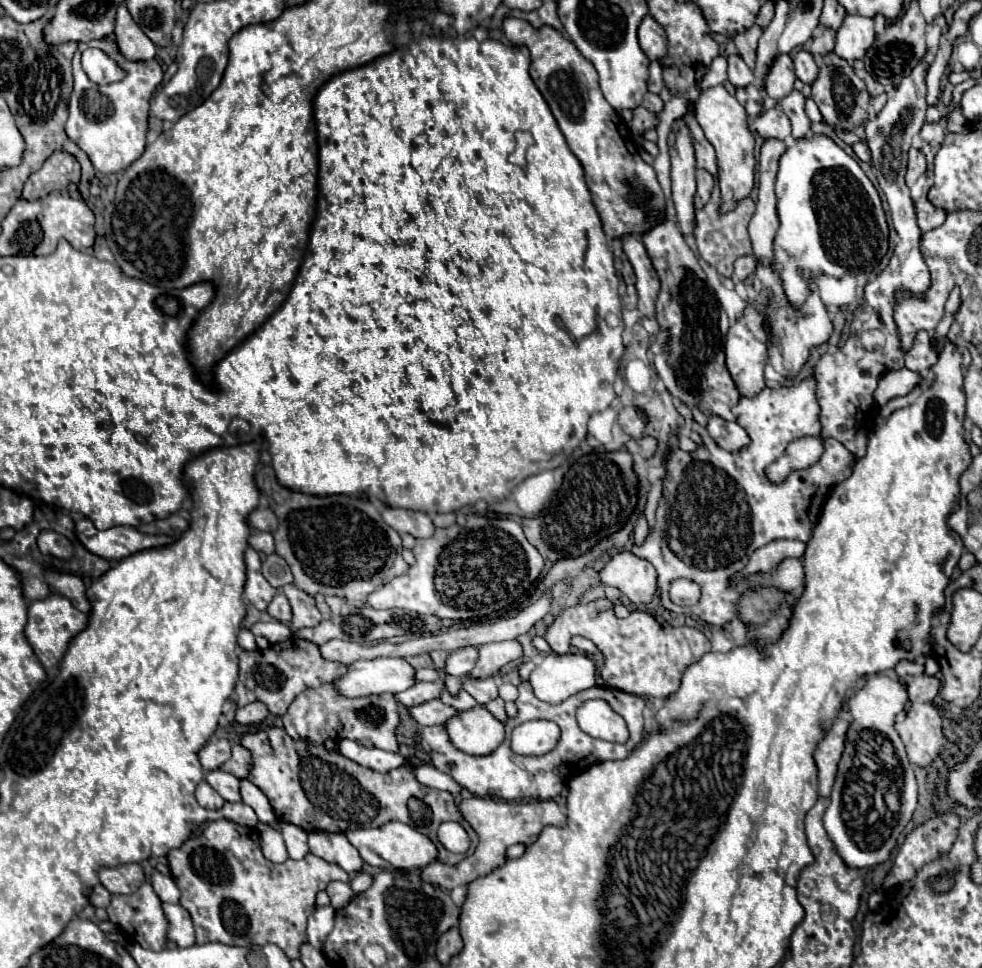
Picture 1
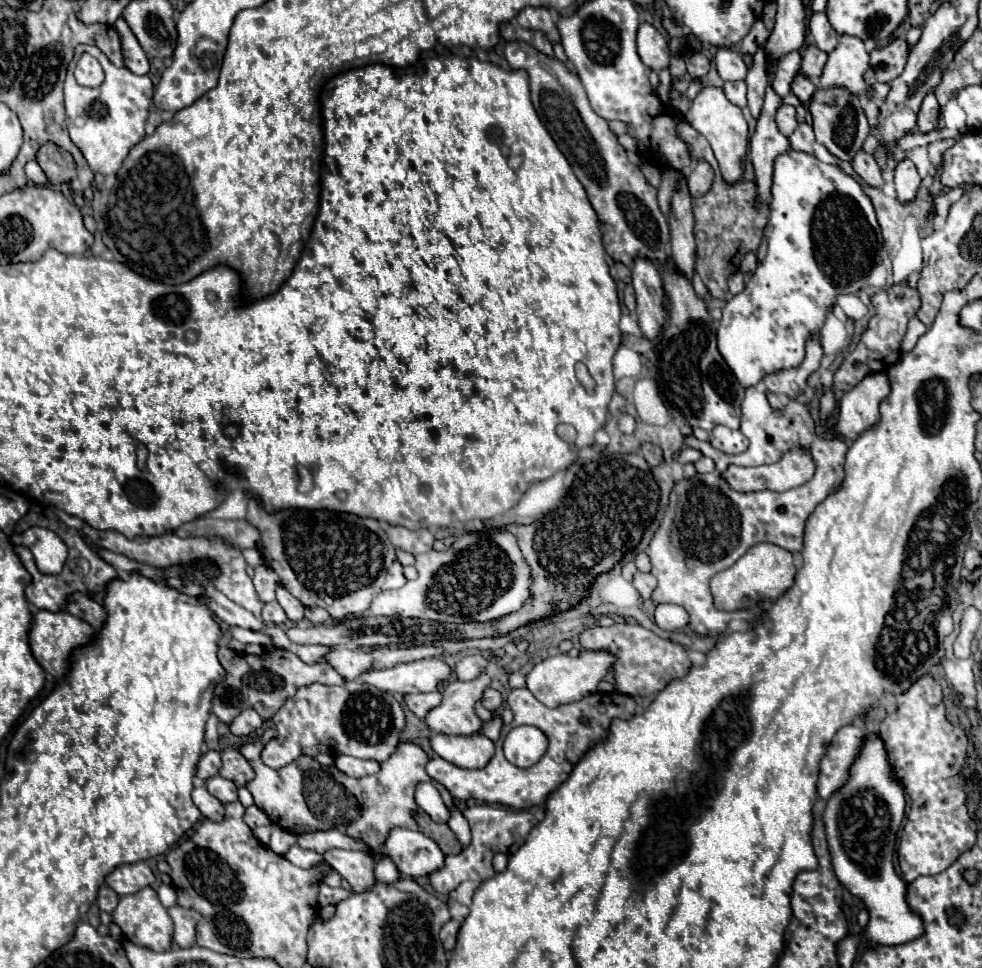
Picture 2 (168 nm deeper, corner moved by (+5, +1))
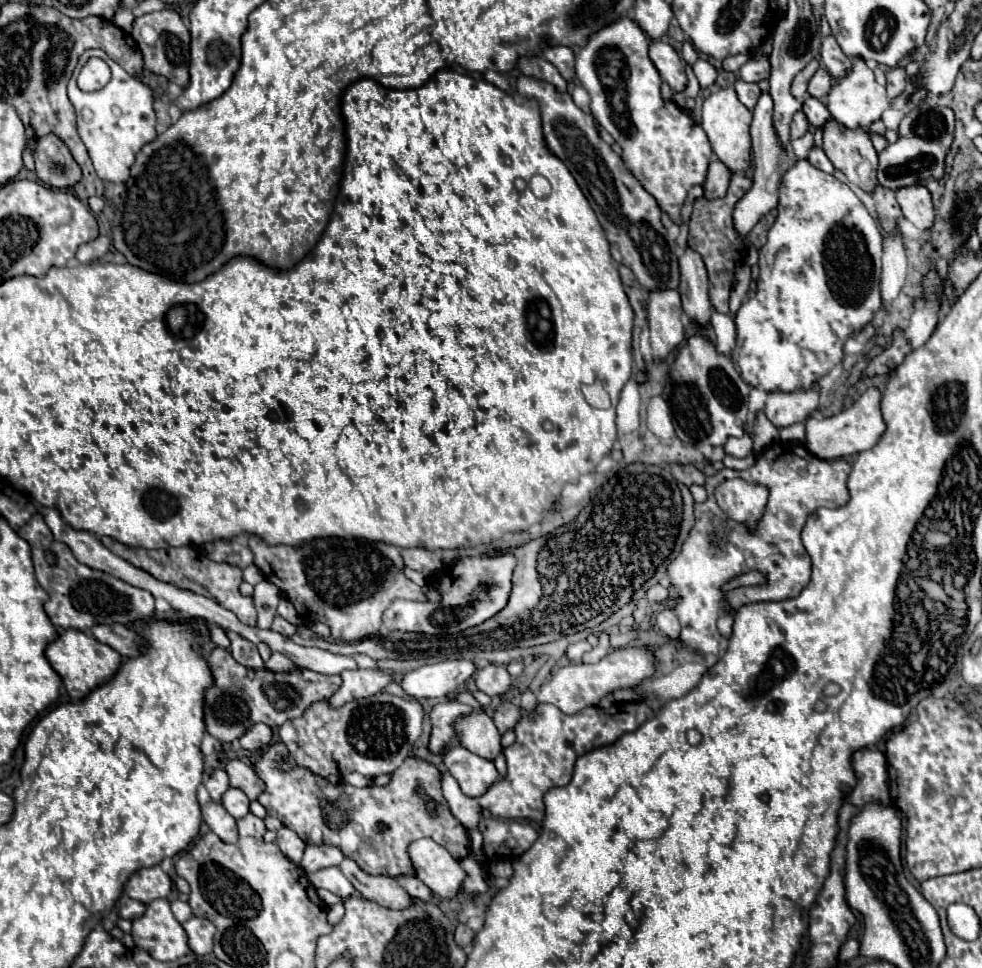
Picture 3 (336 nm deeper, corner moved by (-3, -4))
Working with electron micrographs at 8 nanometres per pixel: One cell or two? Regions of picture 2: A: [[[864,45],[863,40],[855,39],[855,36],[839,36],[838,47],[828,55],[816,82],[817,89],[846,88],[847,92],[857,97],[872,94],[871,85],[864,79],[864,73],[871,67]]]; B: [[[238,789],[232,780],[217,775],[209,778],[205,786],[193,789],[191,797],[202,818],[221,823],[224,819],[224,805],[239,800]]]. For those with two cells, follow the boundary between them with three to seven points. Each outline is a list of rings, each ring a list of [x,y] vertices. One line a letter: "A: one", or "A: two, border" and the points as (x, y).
A: one
B: two, border (204, 787), (214, 796), (223, 805)

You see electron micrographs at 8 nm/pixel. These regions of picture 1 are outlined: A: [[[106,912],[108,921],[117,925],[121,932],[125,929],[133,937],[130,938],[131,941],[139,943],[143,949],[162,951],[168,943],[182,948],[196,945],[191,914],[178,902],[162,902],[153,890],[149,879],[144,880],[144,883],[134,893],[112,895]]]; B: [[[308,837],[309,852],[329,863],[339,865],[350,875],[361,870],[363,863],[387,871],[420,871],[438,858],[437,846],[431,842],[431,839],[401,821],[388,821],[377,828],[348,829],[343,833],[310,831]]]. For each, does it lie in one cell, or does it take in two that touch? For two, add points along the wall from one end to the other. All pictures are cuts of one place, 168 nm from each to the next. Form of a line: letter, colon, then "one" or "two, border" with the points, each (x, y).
A: two, border (162, 902), (161, 907), (167, 922), (165, 936), (168, 942)
B: two, border (345, 832), (346, 839), (364, 862)

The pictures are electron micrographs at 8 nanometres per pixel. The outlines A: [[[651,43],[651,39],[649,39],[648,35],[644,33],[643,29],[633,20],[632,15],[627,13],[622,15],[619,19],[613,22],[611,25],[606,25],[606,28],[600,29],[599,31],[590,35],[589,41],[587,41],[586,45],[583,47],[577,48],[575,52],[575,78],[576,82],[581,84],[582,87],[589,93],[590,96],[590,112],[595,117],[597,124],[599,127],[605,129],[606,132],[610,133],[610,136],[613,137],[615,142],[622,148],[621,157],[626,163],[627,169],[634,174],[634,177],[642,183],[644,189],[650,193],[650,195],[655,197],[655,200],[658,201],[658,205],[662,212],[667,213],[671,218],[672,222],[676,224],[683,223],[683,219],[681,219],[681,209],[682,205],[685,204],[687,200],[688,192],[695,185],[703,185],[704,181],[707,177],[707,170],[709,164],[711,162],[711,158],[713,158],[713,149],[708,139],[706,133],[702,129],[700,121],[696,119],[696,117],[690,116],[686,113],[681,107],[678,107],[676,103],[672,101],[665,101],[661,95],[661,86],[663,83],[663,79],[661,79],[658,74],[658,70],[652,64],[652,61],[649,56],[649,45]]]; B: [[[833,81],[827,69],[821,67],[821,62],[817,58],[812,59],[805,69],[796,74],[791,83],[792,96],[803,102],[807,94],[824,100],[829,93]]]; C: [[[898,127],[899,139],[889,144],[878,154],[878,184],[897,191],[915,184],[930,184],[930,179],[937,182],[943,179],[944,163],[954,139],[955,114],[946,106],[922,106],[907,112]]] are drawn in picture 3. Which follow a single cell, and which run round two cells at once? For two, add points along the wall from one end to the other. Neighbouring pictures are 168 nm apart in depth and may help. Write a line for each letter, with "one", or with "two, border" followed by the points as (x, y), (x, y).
A: one
B: two, border (820, 65), (809, 79), (806, 87), (807, 93)
C: one

